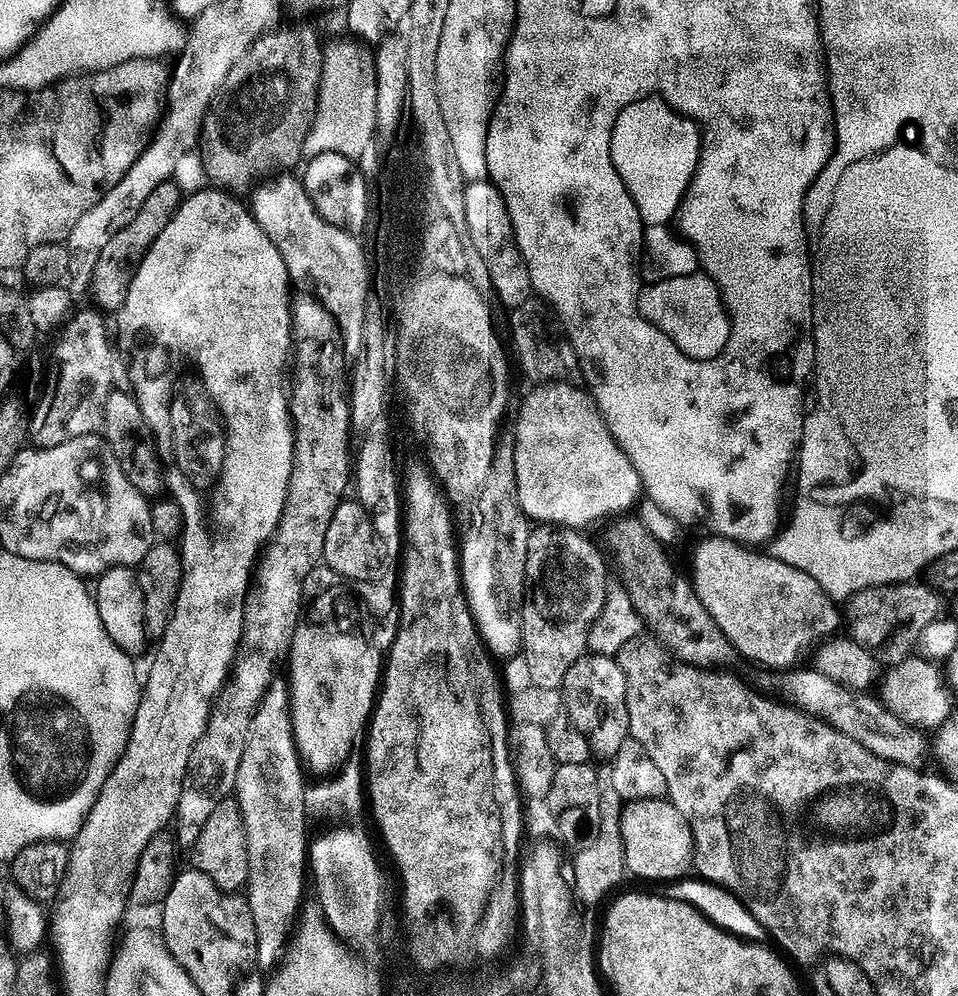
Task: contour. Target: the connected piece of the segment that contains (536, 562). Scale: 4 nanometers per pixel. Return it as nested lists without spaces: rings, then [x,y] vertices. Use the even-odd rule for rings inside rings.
[[[536,526],[528,533],[524,603],[520,606],[522,658],[530,670],[530,678],[542,688],[559,689],[566,678],[566,670],[570,670],[570,666],[574,666],[574,662],[578,662],[578,658],[588,652],[588,635],[606,602],[609,565],[605,553],[600,553],[584,536],[587,535],[581,531],[555,526]]]

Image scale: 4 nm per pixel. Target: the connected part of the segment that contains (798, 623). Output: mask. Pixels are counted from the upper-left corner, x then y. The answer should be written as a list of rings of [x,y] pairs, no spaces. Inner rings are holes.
[[[715,534],[707,537],[692,552],[692,577],[690,582],[696,591],[696,597],[706,606],[722,634],[731,642],[741,657],[753,660],[764,668],[784,668],[791,670],[801,663],[808,647],[815,640],[823,638],[827,632],[836,632],[842,628],[842,612],[837,601],[818,586],[810,574],[798,570],[781,560],[775,560],[771,554],[760,550],[751,550],[734,540],[725,540]]]

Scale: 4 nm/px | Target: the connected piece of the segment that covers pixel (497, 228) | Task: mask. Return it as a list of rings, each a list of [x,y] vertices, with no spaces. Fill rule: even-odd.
[[[474,180],[465,183],[464,205],[466,206],[466,230],[468,231],[467,243],[471,251],[482,258],[486,266],[486,274],[490,274],[492,283],[491,295],[497,296],[508,310],[525,304],[533,295],[530,274],[524,265],[522,254],[514,238],[514,226],[510,222],[510,214],[506,210],[506,202],[502,194],[492,181]]]

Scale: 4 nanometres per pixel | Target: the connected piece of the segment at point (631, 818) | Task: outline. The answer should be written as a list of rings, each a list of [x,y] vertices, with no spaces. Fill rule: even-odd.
[[[667,798],[627,801],[620,809],[620,845],[624,848],[625,869],[644,880],[677,881],[687,873],[687,868],[689,871],[693,867],[690,826]]]

